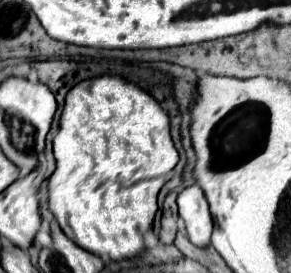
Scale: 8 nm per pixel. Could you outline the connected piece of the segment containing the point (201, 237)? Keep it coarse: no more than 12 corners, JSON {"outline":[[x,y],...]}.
{"outline":[[198,185],[178,195],[192,245],[206,249],[212,217]]}

